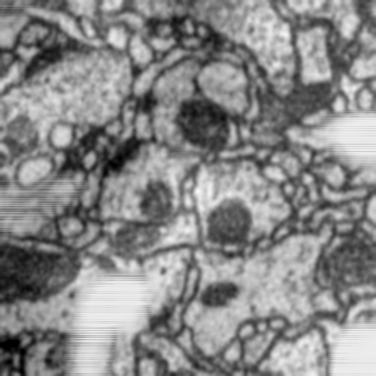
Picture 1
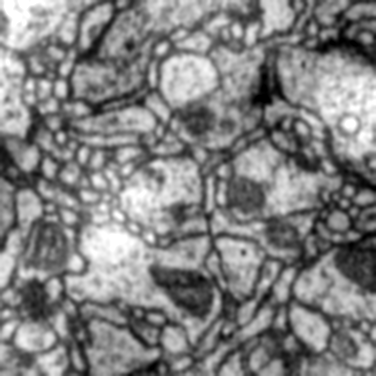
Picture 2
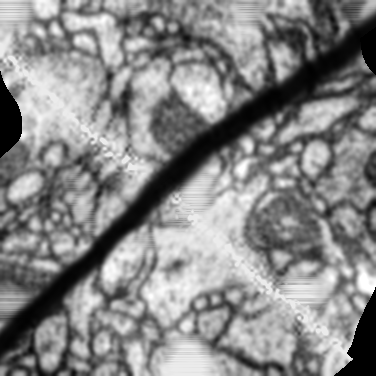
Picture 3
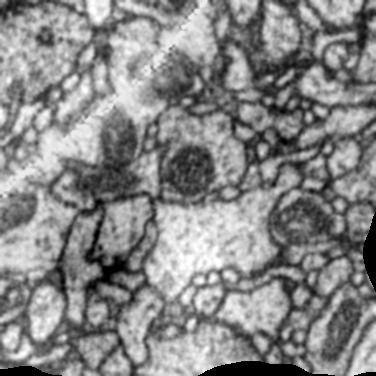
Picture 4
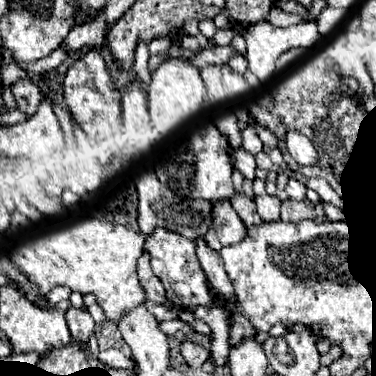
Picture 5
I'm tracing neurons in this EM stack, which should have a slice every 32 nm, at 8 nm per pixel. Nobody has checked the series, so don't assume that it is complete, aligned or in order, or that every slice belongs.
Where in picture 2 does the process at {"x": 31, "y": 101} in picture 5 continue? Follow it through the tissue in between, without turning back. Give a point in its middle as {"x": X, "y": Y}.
{"x": 43, "y": 87}

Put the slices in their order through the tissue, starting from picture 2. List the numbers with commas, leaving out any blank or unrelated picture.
2, 1, 3, 4, 5

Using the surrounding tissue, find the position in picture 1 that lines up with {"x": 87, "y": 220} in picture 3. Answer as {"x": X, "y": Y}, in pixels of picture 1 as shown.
{"x": 95, "y": 202}

